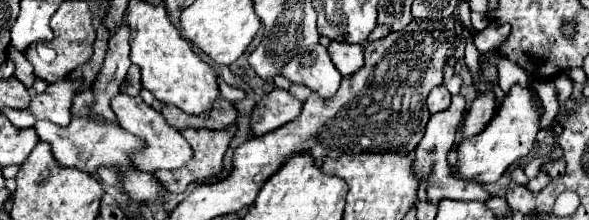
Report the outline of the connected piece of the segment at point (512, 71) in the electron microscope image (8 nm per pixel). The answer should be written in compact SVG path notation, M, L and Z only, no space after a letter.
M484 52L484 56L490 56L488 60L494 62L496 70L498 70L498 85L505 94L509 92L513 85L528 86L532 82L532 76L524 68L520 68L514 62L508 62L506 58L498 58L494 54L496 52Z

